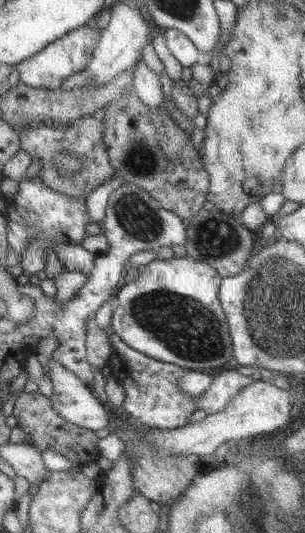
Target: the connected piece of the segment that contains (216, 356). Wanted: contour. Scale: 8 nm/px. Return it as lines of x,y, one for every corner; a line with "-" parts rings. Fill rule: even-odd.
185,255
183,257
173,256
170,259
159,259
145,264
145,266
135,266
132,268
128,265
127,271
130,273
130,279
117,292
117,306
113,308
112,320
110,323
110,330
112,330
121,340
130,346
131,348
141,352
141,354
147,355
155,360
176,364
181,368
191,370
205,370
205,368
219,368
223,364
227,364
231,358
233,358
233,350
231,350
231,336
229,336
229,330
226,322
224,311
222,310
221,300
219,298
219,285
221,285
222,277
219,276
219,272
209,266
207,262
201,262
201,260
195,260
191,256

